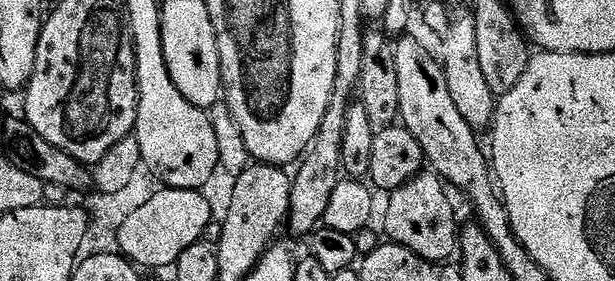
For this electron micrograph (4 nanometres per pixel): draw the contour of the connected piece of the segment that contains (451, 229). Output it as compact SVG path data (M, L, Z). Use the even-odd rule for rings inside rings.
M422 171L388 194L389 206L385 209L385 233L390 242L405 245L415 255L428 261L445 263L459 249L459 224L449 202L450 190L436 172Z

